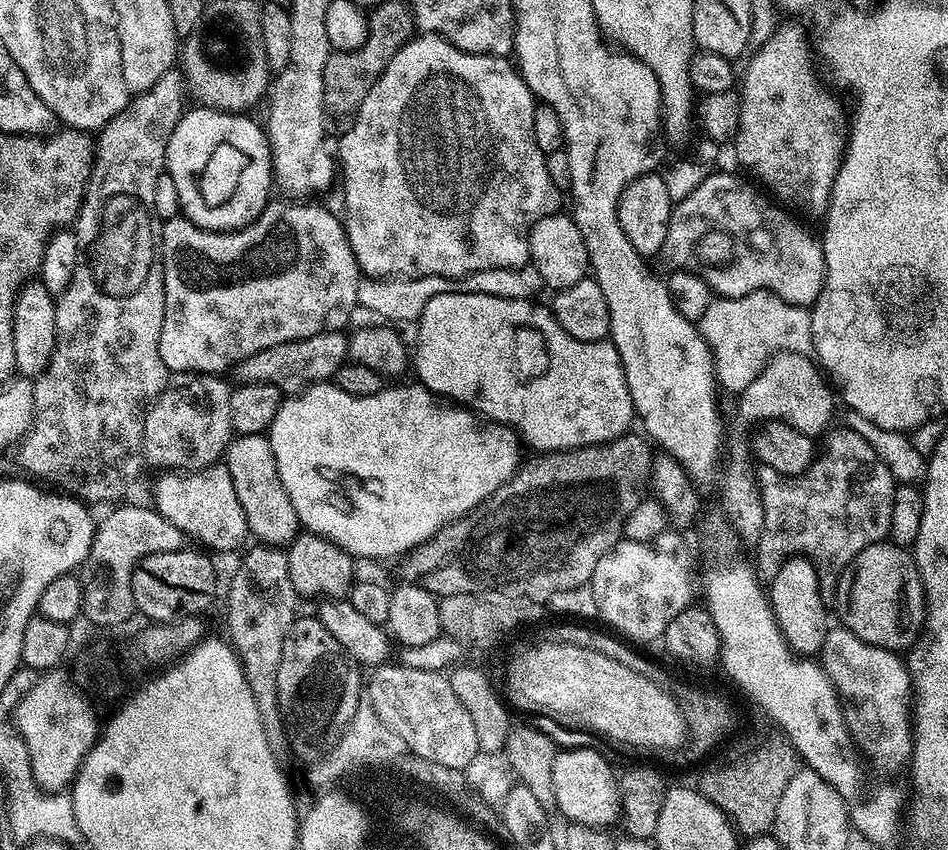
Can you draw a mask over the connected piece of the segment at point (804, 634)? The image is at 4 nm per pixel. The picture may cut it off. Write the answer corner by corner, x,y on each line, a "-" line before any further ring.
802,556
785,560
778,574
770,582
770,603
780,633
789,648
801,658
812,658
820,653
830,631
826,601
820,593
818,574
814,566

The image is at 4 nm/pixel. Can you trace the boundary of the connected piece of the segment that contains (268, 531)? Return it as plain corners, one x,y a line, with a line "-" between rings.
267,435
236,436
228,445
228,451
224,453
222,460
230,470
234,494
238,494
238,502
242,502
242,514
246,514
249,533
253,537
257,536
260,539
257,541
264,546
291,544
302,525
290,502
290,494
286,494
286,486
282,486
274,450

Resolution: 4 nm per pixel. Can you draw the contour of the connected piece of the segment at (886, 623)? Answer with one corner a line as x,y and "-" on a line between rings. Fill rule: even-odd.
891,542
866,546
840,575
834,607
840,615
839,623
862,638
862,642
897,654
911,649
920,638
926,615
924,583
920,580
913,553

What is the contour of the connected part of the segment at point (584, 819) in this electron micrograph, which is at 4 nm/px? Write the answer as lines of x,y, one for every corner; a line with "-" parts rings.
572,748
569,752
557,751
554,758
554,798
556,808
566,819
572,820
573,825
587,826
590,828
607,829
607,824
612,824
621,815
620,790
618,787
618,776
608,765
608,760
600,752
592,748

